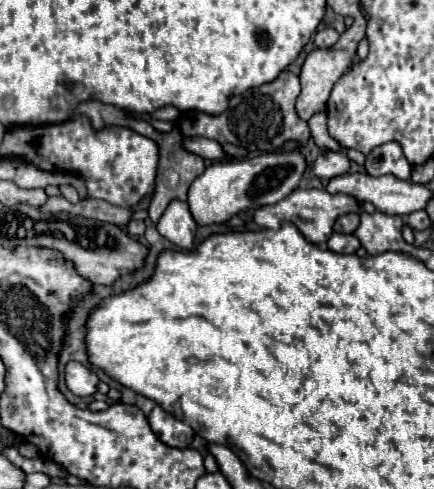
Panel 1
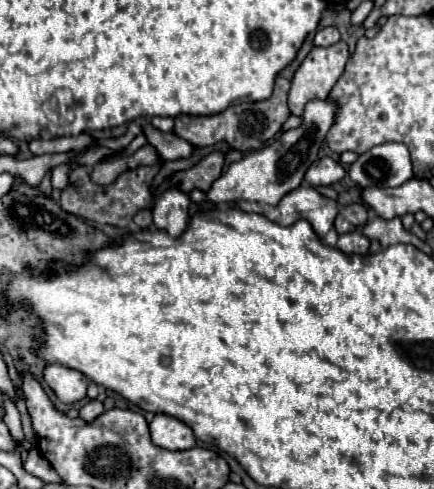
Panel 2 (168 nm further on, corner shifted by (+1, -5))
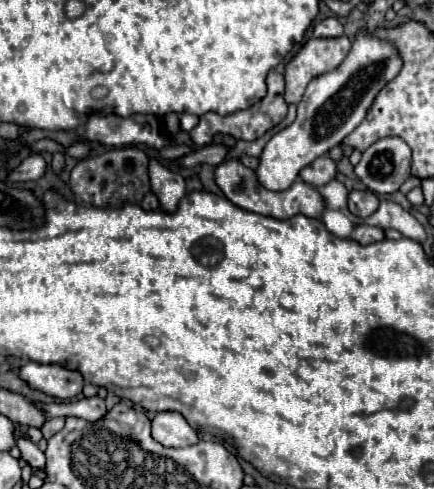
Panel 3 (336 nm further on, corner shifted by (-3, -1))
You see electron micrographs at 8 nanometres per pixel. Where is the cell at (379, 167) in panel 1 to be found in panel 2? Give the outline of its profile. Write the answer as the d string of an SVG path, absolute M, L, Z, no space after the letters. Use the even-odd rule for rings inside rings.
M383 143L371 147L351 165L349 177L363 189L399 187L413 177L409 149L403 143Z

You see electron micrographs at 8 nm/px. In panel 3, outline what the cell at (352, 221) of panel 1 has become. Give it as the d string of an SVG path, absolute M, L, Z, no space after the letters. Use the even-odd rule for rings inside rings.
M351 191L349 193L349 211L355 217L369 217L379 207L379 199L371 191Z

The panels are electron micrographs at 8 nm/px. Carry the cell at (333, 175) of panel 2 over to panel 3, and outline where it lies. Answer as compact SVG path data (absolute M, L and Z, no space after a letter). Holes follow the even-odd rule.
M327 155L317 157L311 165L307 165L307 167L299 173L299 177L301 177L305 183L313 185L313 187L321 187L321 185L329 183L331 179L335 179L335 175L337 175L337 163L331 161L331 157L327 157Z

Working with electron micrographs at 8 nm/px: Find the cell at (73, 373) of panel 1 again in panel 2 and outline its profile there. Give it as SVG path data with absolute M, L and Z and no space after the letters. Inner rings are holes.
M47 365L43 369L43 379L63 403L77 403L87 395L87 379L75 369L63 365Z

